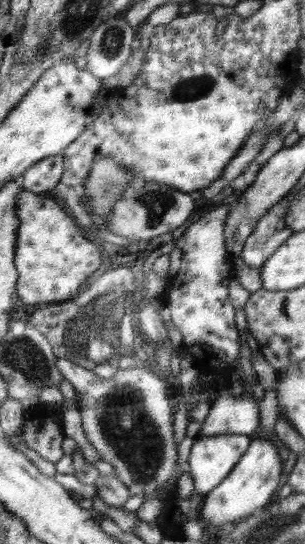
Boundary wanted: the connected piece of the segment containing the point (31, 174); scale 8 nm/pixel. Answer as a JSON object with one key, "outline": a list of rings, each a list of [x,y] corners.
{"outline":[[[60,154],[41,159],[22,174],[24,189],[36,195],[44,195],[58,185],[63,171]]]}

